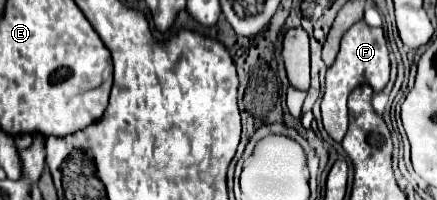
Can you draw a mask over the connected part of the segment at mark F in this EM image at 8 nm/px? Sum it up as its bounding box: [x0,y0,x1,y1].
[321,21,389,141]

